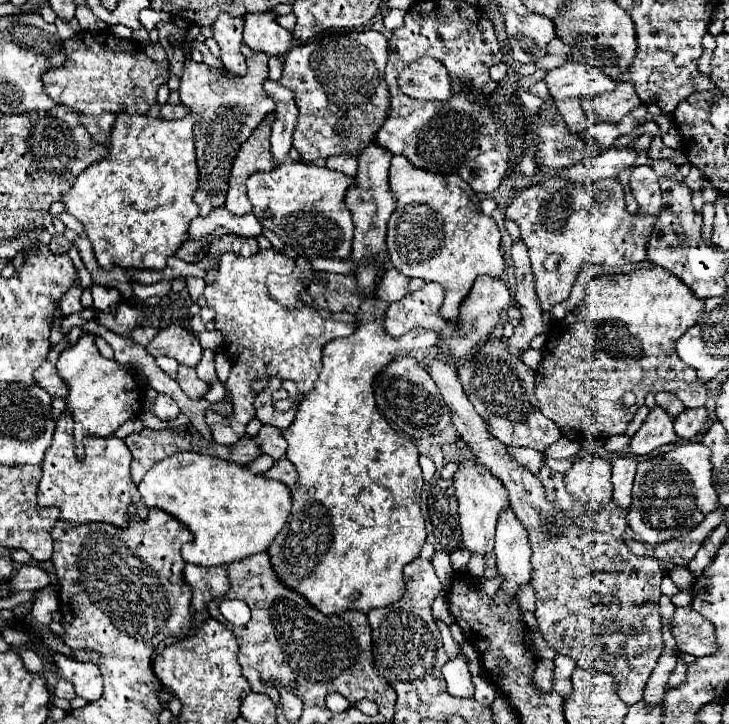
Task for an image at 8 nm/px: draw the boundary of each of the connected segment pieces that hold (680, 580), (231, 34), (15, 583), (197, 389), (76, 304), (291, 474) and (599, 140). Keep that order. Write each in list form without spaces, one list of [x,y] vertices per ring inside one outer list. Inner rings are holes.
[[[675,566],[675,568],[669,572],[669,578],[671,578],[671,580],[673,580],[681,590],[691,588],[693,582],[695,582],[693,574],[691,574],[687,568],[683,568],[683,566]]]
[[[221,12],[217,20],[211,24],[211,30],[213,30],[213,38],[221,48],[221,60],[225,68],[243,76],[247,72],[247,62],[245,62],[245,56],[241,54],[243,18]]]
[[[25,564],[19,568],[17,576],[11,578],[11,590],[41,590],[51,584],[49,572],[39,564]]]
[[[179,366],[177,384],[181,386],[181,390],[183,390],[191,400],[201,400],[201,398],[205,396],[205,392],[209,390],[209,386],[197,378],[195,368],[189,368],[189,366]]]
[[[75,284],[65,292],[63,302],[61,302],[61,310],[63,310],[63,314],[65,314],[65,316],[67,316],[67,314],[73,314],[73,312],[83,310],[83,308],[81,308],[81,302],[79,302],[81,292],[83,292],[83,288],[81,288],[81,286],[75,286]]]
[[[281,458],[273,468],[269,468],[265,472],[265,478],[273,478],[273,480],[281,480],[287,486],[297,486],[297,468],[293,466],[293,462],[289,462],[287,458]]]
[[[601,122],[601,124],[595,124],[595,126],[587,128],[583,132],[583,136],[589,138],[589,140],[593,140],[599,148],[609,148],[609,146],[615,144],[617,138],[621,138],[621,134],[619,134],[619,122],[607,122],[607,124]]]

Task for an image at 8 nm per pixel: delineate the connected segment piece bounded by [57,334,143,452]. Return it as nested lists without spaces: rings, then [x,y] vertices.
[[[81,334],[75,346],[65,348],[59,356],[57,370],[69,386],[67,410],[75,420],[75,446],[79,446],[77,452],[83,452],[83,436],[113,436],[121,424],[139,418],[143,410],[143,384],[139,384],[137,378],[117,360],[103,358],[93,334]]]

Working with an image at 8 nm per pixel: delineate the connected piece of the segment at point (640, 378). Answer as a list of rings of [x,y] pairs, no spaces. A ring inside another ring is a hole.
[[[659,266],[641,268],[631,274],[603,274],[601,278],[591,280],[585,288],[583,302],[573,308],[573,312],[563,320],[555,320],[547,332],[547,342],[541,350],[543,360],[535,374],[535,394],[539,400],[539,410],[545,414],[545,418],[553,420],[559,426],[565,438],[583,442],[583,438],[589,436],[609,438],[623,434],[637,408],[645,404],[645,396],[649,392],[673,392],[687,408],[705,406],[705,384],[699,384],[695,370],[689,368],[675,352],[677,338],[681,338],[687,328],[697,324],[703,308],[703,298],[693,298],[693,294],[689,294],[689,286],[685,286],[675,274],[669,274],[669,270]],[[617,388],[627,388],[625,392],[633,392],[637,396],[637,402],[633,406],[623,406],[617,398]]]

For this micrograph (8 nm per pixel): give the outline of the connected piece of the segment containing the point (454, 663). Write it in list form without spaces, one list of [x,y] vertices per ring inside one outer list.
[[[459,650],[455,660],[449,660],[443,668],[443,678],[447,682],[447,690],[453,696],[473,696],[473,682],[471,682],[471,672],[469,672],[469,662],[465,654]]]

